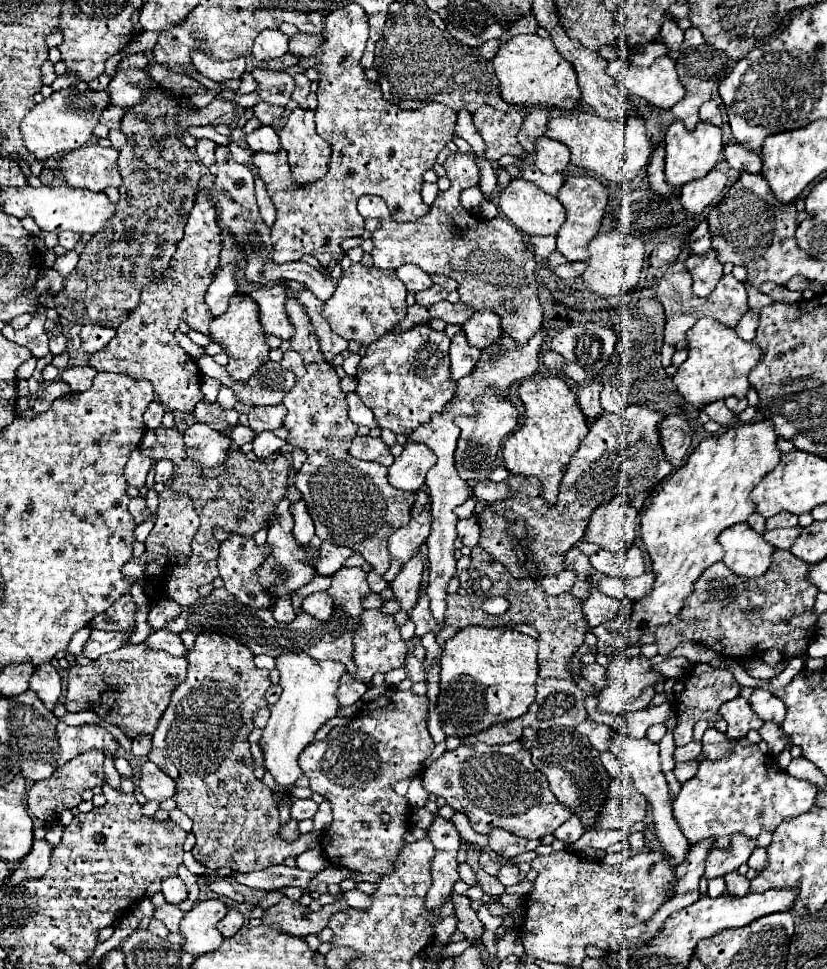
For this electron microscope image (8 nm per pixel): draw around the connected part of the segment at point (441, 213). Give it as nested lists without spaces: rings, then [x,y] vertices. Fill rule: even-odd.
[[[474,153],[448,155],[444,169],[452,181],[450,189],[438,193],[430,213],[420,221],[394,221],[385,201],[375,195],[364,195],[358,201],[358,211],[364,218],[378,219],[380,227],[372,231],[372,259],[380,269],[398,269],[400,265],[414,263],[426,273],[440,273],[458,283],[458,293],[464,305],[472,311],[488,309],[500,317],[502,335],[526,345],[542,329],[542,307],[538,301],[538,285],[534,279],[536,259],[528,245],[522,241],[520,231],[508,221],[490,221],[466,213],[460,205],[460,193],[478,185],[480,171]],[[502,301],[512,301],[516,313],[502,309]]]

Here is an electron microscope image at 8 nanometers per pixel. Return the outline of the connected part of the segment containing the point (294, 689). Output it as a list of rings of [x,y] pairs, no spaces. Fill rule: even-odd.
[[[282,653],[276,657],[276,669],[280,671],[282,695],[278,703],[270,707],[270,719],[258,745],[264,755],[266,771],[274,777],[280,789],[290,791],[302,775],[298,755],[308,743],[314,741],[318,729],[326,721],[336,717],[342,709],[336,701],[336,689],[340,675],[346,671],[346,667],[336,661],[316,661],[306,653]]]

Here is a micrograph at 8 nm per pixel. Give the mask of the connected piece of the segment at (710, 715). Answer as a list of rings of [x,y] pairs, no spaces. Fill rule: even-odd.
[[[698,663],[698,665],[688,673],[688,677],[684,679],[684,683],[686,683],[686,689],[684,689],[684,693],[680,695],[680,699],[678,699],[678,703],[676,703],[678,725],[676,725],[674,737],[676,737],[676,745],[678,745],[678,747],[682,747],[682,745],[686,745],[686,743],[692,741],[692,729],[694,729],[696,721],[700,721],[700,719],[706,719],[706,721],[720,721],[720,719],[722,719],[720,713],[718,713],[720,705],[726,703],[726,701],[730,701],[730,699],[734,699],[734,697],[738,697],[740,689],[742,689],[742,687],[736,683],[734,675],[732,675],[730,671],[726,671],[726,669],[714,669],[714,667],[706,665],[706,663]]]

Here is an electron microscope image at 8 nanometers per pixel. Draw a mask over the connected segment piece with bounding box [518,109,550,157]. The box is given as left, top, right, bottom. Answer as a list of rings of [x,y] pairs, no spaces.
[[[532,109],[526,115],[524,125],[522,125],[520,133],[518,133],[518,141],[524,147],[524,151],[526,151],[528,157],[534,153],[536,139],[544,135],[546,125],[548,125],[548,117],[550,117],[550,111],[548,109]]]

